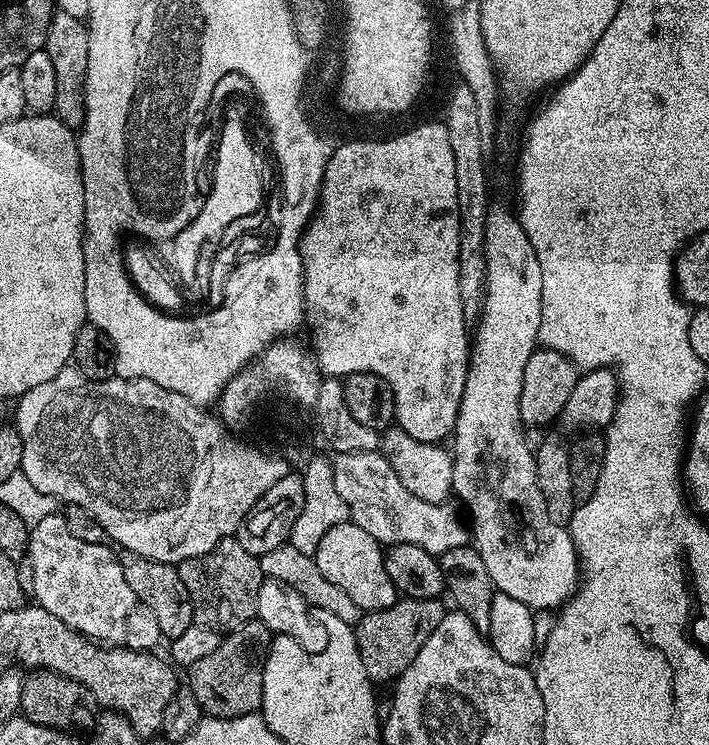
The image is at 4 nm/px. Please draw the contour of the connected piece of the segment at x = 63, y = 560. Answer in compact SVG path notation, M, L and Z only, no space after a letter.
M47 516L31 525L26 557L32 562L31 595L32 592L36 595L35 603L39 607L96 644L123 645L126 618L130 618L130 610L136 608L138 601L134 590L130 590L130 582L126 582L126 574L122 574L120 557L107 543L95 544L75 536L62 516Z

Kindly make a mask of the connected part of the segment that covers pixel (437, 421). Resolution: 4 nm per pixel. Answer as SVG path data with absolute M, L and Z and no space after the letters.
M448 125L410 130L381 138L376 144L356 144L344 148L331 168L324 171L320 187L320 203L316 214L308 221L300 237L300 257L304 267L304 324L312 335L311 351L321 373L328 378L343 378L350 374L378 374L390 386L394 398L394 420L418 442L440 444L453 435L456 415L462 402L462 390L468 373L470 328L464 319L464 307L458 294L458 246L460 245L460 215L458 214L458 181L454 178L454 154L450 151Z

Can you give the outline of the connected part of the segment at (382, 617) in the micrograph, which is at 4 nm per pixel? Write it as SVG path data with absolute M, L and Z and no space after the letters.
M397 599L394 606L377 612L364 612L359 622L354 625L358 654L362 654L362 666L366 666L366 674L373 685L380 686L389 680L395 682L400 675L414 662L418 650L430 638L434 626L444 616L445 605L440 605L439 599L409 600Z

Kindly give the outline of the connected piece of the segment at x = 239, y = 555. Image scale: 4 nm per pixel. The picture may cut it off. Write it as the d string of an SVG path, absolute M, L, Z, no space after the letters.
M234 538L220 540L214 550L183 560L178 567L190 594L195 623L217 630L238 630L255 617L258 586L262 586L266 577L260 569L260 557L249 554Z

